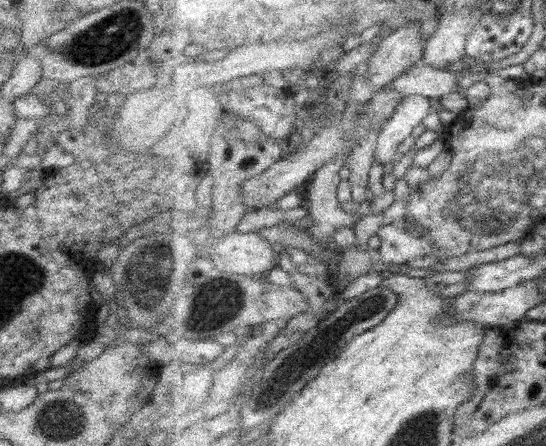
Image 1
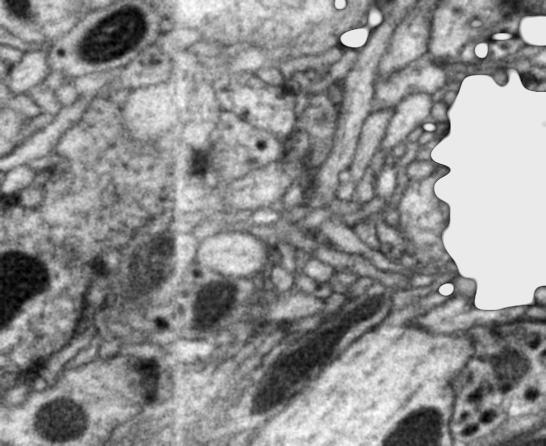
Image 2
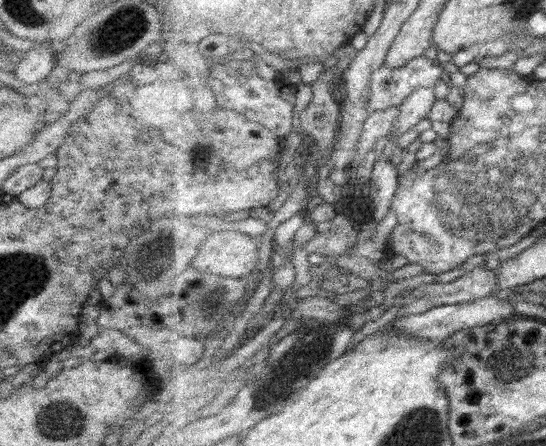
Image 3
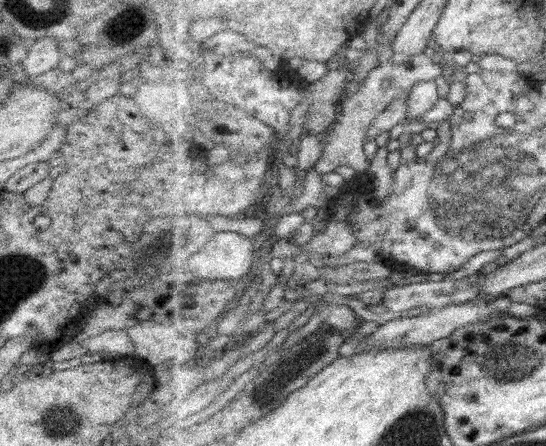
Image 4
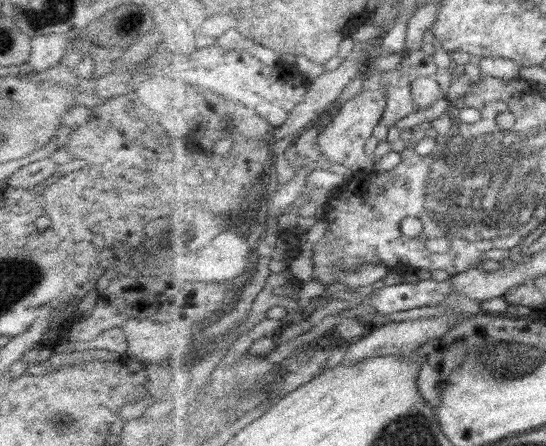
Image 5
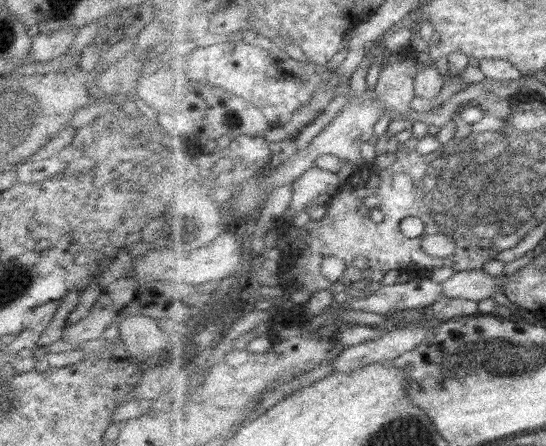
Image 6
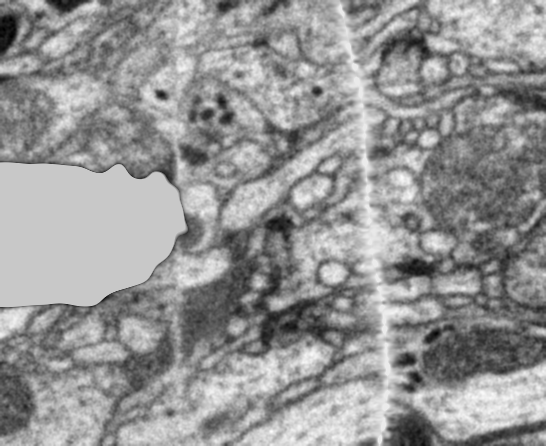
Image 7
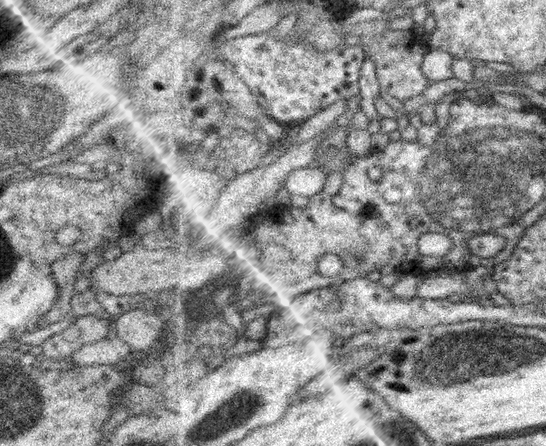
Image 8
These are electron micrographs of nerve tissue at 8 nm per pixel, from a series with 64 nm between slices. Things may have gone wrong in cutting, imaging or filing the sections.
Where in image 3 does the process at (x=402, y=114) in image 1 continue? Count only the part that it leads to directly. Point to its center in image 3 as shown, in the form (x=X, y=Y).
(x=418, y=107)

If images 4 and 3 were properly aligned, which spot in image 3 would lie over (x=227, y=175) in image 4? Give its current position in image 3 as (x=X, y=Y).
(x=227, y=175)

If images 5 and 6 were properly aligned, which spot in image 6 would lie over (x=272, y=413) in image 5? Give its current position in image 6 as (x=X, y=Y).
(x=272, y=413)

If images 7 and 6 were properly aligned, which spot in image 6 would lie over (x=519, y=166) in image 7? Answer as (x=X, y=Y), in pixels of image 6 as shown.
(x=519, y=171)

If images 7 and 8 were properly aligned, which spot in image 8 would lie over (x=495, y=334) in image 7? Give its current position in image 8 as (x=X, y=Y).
(x=492, y=335)

